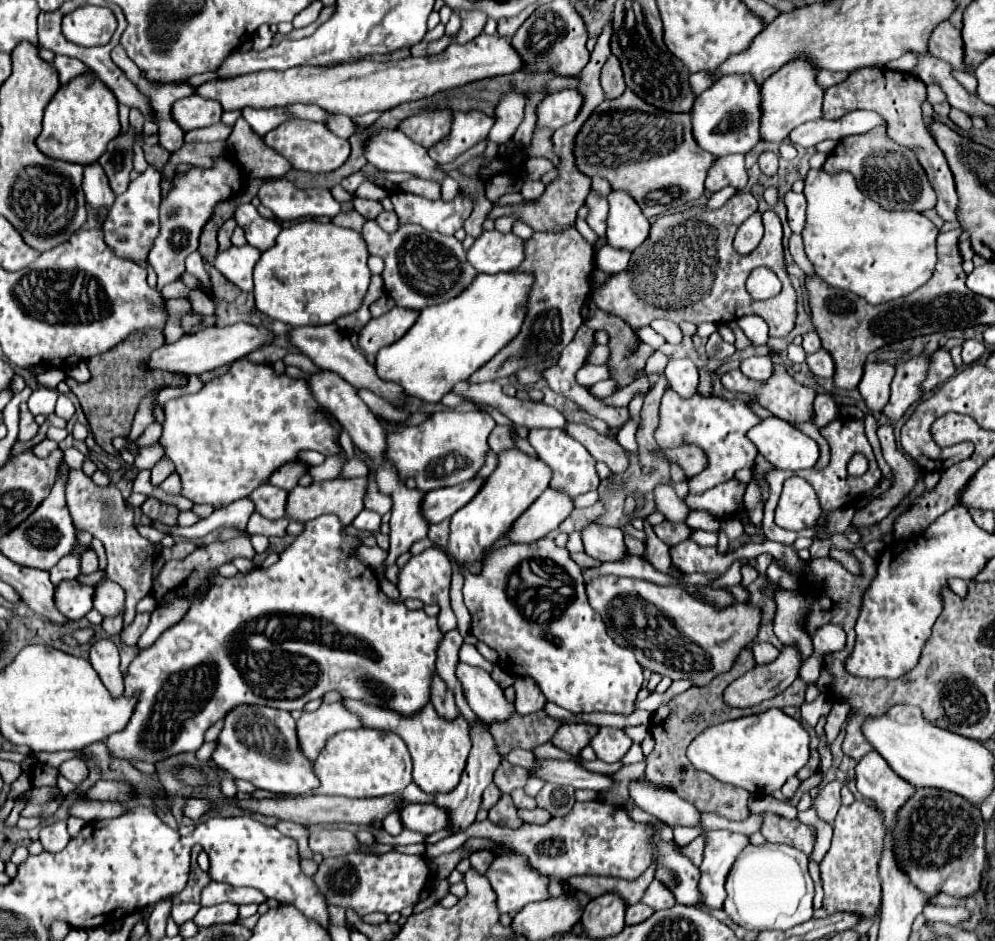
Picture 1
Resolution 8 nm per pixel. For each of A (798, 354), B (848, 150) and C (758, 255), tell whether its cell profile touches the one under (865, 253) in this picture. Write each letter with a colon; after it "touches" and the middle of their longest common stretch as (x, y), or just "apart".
A: apart
B: touches (869, 196)
C: apart

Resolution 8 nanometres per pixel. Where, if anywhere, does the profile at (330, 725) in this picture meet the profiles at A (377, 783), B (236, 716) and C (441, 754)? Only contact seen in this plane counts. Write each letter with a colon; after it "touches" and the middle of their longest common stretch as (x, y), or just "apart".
A: touches (334, 734)
B: touches (298, 744)
C: touches (352, 713)

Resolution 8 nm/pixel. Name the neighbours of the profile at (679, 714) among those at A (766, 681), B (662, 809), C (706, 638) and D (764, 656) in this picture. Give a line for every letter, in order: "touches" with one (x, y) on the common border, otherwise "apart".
A: touches (754, 704)
B: touches (687, 800)
C: touches (723, 672)
D: touches (753, 655)

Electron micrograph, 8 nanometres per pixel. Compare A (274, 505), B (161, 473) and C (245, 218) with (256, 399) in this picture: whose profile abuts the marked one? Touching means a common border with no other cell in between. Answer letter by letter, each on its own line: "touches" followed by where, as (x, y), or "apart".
A: touches (257, 487)
B: touches (172, 463)
C: apart

